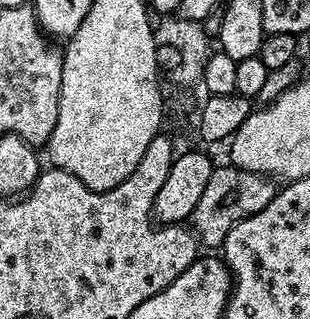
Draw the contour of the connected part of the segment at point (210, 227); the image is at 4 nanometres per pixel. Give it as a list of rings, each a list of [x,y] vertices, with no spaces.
[[[231,163],[217,164],[190,218],[190,228],[196,234],[197,242],[203,248],[204,245],[208,248],[205,250],[219,250],[235,225],[242,223],[242,219],[258,215],[258,211],[262,211],[262,207],[266,207],[266,203],[270,203],[277,192],[278,185],[273,178],[239,169]]]

